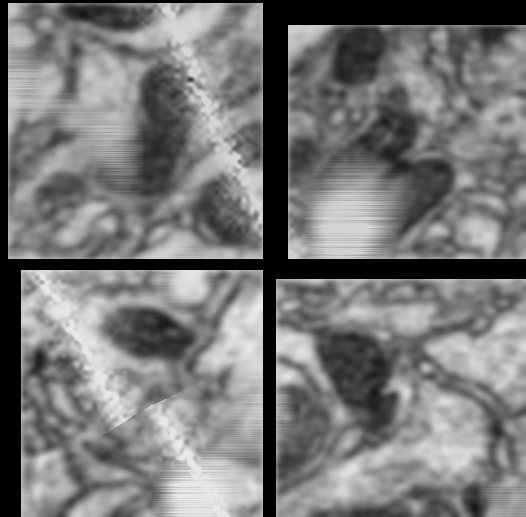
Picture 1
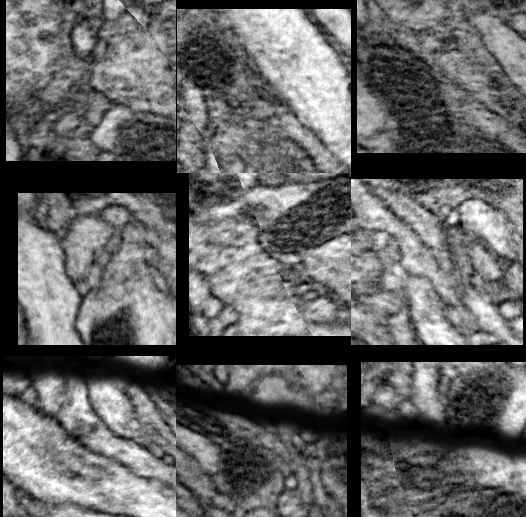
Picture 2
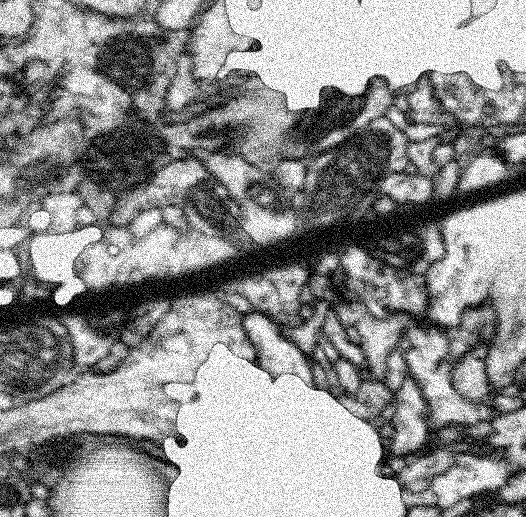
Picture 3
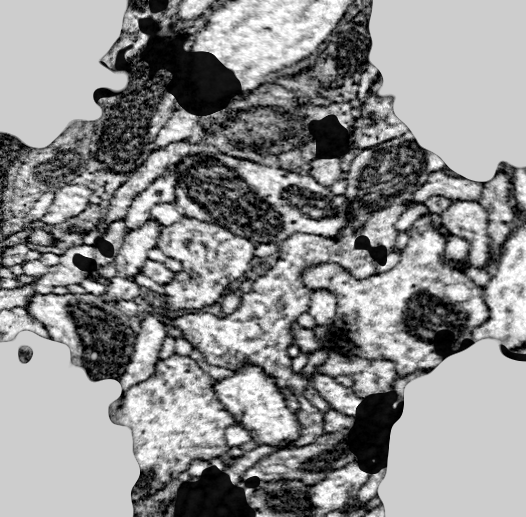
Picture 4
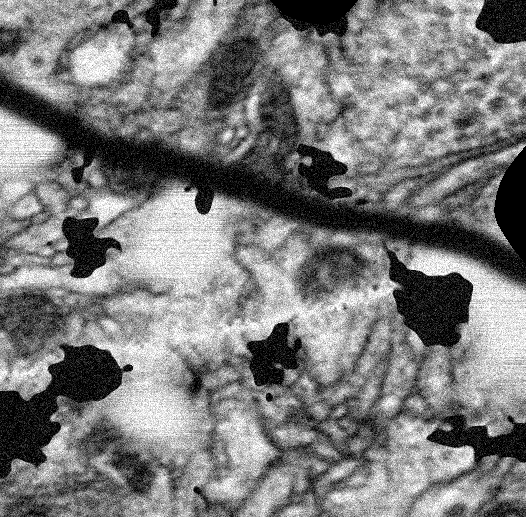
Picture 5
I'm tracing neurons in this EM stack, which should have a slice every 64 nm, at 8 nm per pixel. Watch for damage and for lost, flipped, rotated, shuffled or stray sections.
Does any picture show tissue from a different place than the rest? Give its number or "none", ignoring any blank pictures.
none

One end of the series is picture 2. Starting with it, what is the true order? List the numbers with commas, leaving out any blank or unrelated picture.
2, 4, 3, 1, 5

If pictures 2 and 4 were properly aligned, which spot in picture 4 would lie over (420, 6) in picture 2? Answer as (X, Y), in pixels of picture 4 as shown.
(136, 4)

